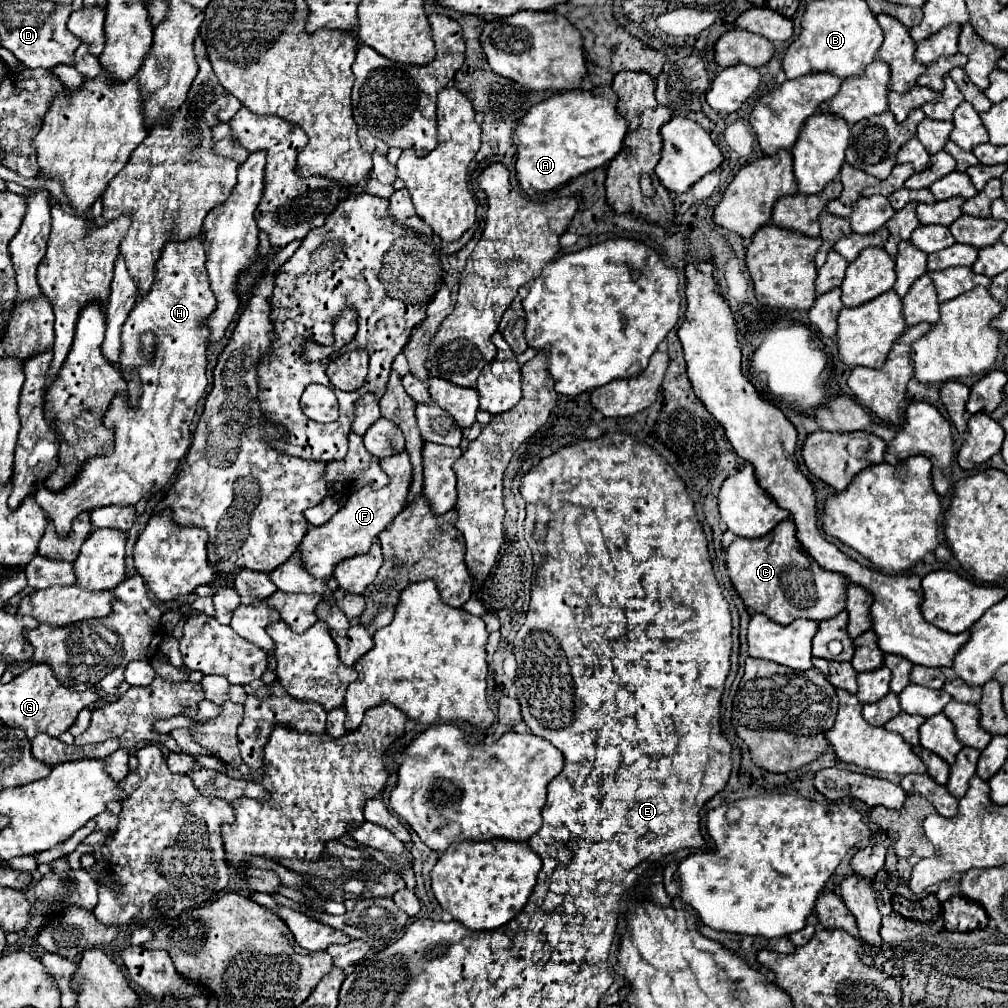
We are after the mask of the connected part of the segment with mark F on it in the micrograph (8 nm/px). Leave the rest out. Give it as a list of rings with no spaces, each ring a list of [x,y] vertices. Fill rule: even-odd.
[[[401,450],[393,456],[383,458],[379,464],[391,478],[391,482],[387,486],[383,486],[379,490],[373,490],[371,486],[363,486],[361,490],[357,490],[349,496],[347,504],[329,522],[325,522],[323,526],[311,528],[305,534],[305,538],[299,546],[299,552],[301,552],[303,564],[309,568],[309,572],[313,576],[327,580],[333,574],[333,566],[337,562],[341,562],[349,556],[355,556],[355,554],[369,552],[377,534],[381,530],[385,530],[387,524],[405,508],[407,494],[409,494],[409,488],[413,482],[413,466],[409,462],[407,450]]]

